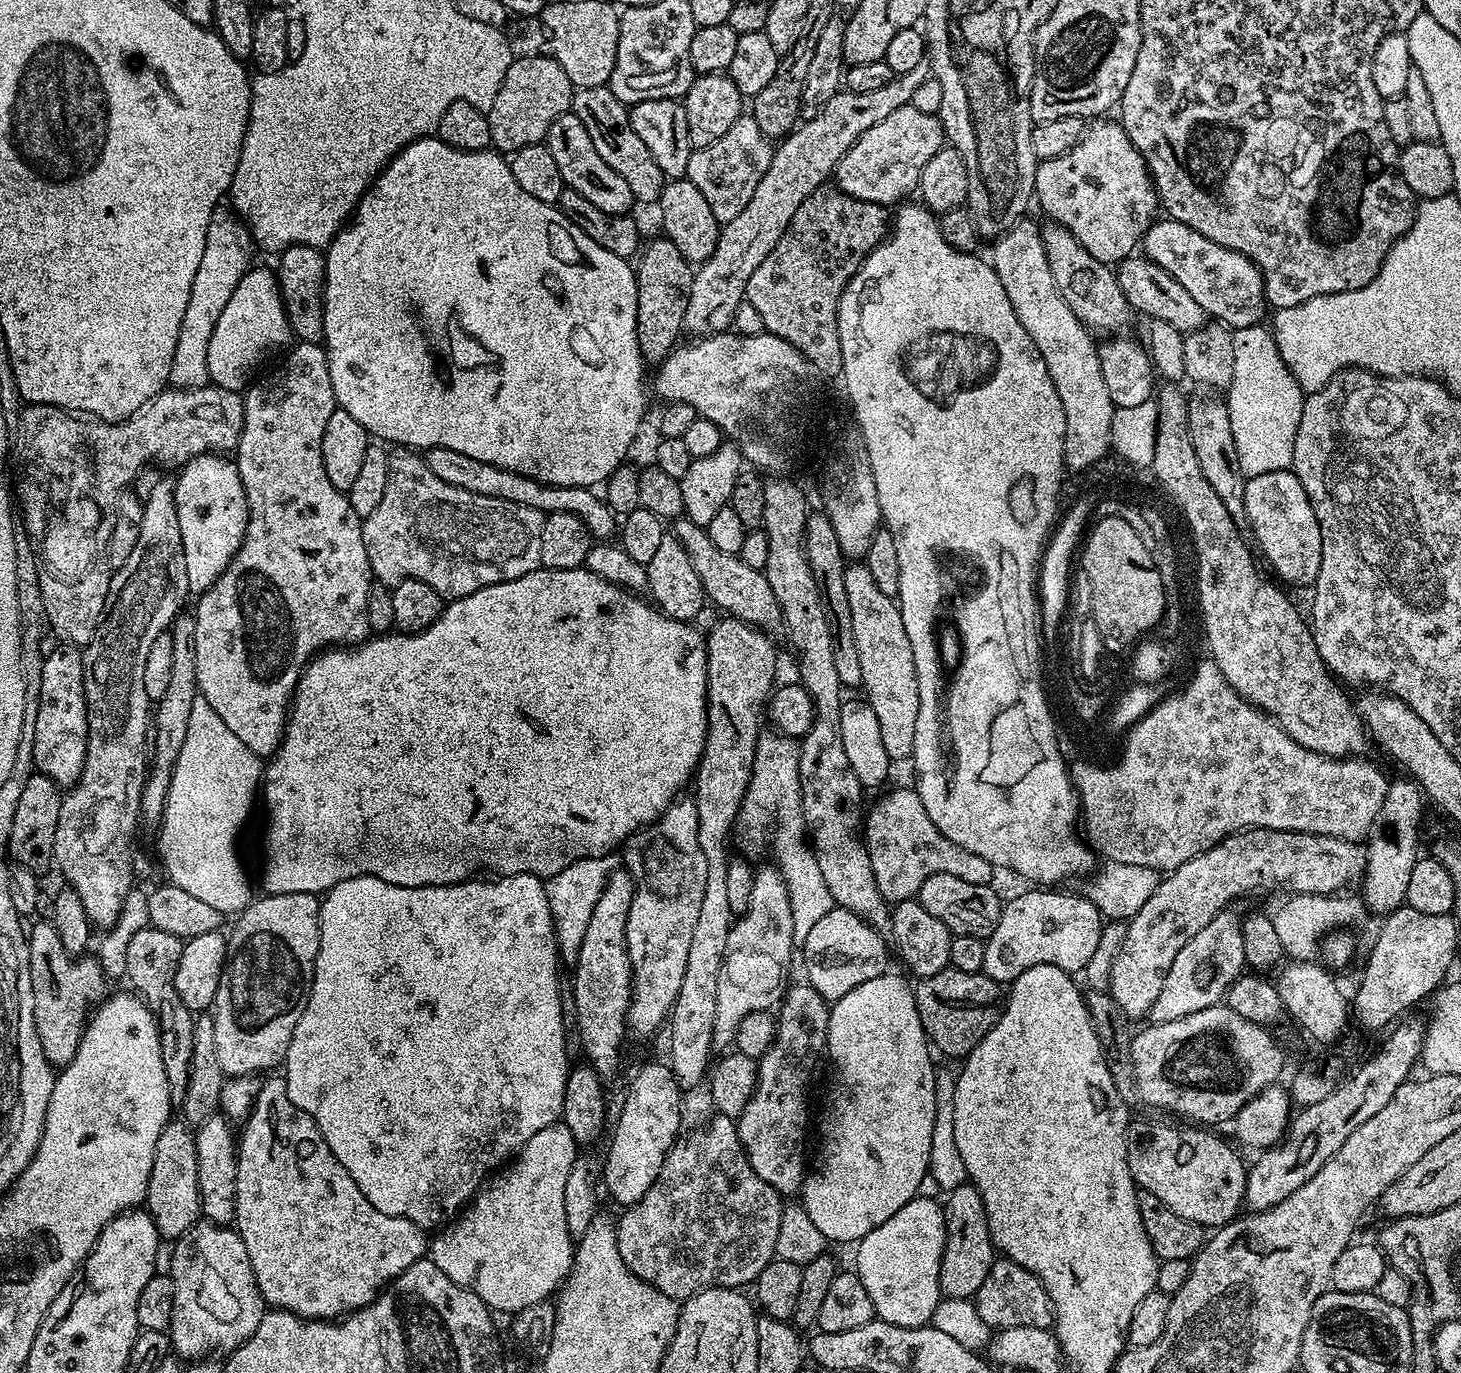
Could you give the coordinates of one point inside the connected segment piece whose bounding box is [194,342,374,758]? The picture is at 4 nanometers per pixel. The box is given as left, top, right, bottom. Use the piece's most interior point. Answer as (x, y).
(249, 657)

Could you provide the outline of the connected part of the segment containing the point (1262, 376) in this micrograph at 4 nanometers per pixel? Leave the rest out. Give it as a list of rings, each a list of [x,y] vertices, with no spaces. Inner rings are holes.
[[[1263,323],[1232,332],[1234,342],[1234,378],[1230,389],[1230,415],[1238,466],[1245,478],[1266,474],[1270,470],[1291,469],[1294,438],[1306,394],[1286,366],[1276,345],[1276,337]]]

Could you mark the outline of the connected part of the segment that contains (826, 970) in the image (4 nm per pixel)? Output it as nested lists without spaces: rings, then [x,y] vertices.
[[[832,907],[807,935],[802,953],[804,968],[808,971],[807,983],[823,1000],[835,1002],[841,1000],[854,986],[862,986],[862,982],[870,982],[870,978],[878,978],[889,971],[888,948],[884,945],[885,937],[874,931],[865,920],[858,918],[845,908]]]

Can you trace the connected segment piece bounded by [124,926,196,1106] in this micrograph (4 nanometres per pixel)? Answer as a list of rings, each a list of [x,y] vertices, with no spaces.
[[[147,927],[134,935],[126,949],[126,970],[124,976],[133,984],[135,995],[143,1000],[152,1011],[152,1017],[160,1031],[162,1064],[166,1066],[166,1078],[170,1082],[170,1098],[178,1106],[186,1098],[186,1082],[190,1078],[190,1058],[194,1058],[194,1026],[196,1016],[188,1009],[186,1002],[178,998],[174,986],[174,974],[178,958],[182,958],[184,941],[166,930]]]

